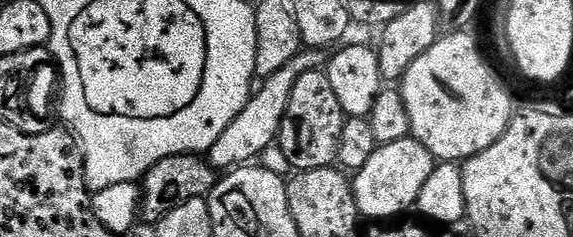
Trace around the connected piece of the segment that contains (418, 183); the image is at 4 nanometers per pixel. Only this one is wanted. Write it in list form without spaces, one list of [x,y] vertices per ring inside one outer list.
[[[412,137],[394,143],[382,143],[377,152],[351,179],[357,210],[369,219],[389,219],[412,208],[419,197],[419,189],[431,177],[435,160],[432,153]]]

